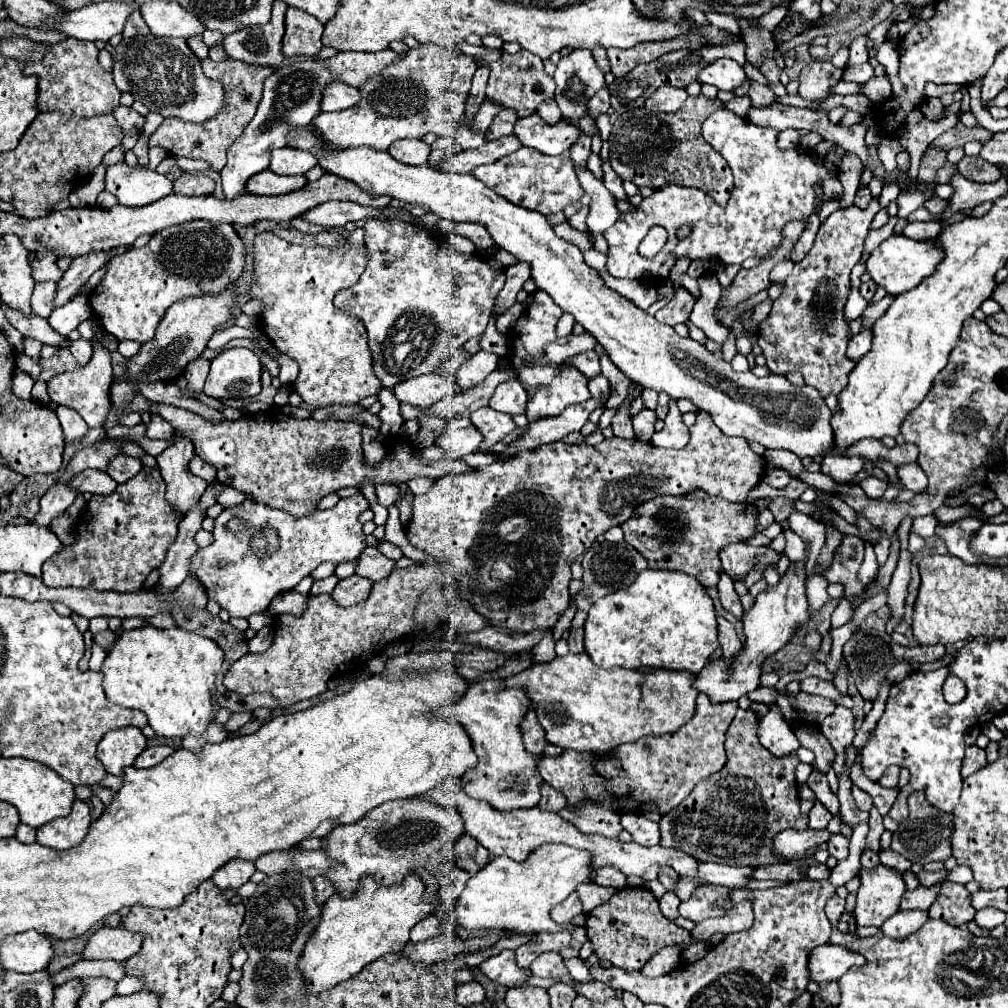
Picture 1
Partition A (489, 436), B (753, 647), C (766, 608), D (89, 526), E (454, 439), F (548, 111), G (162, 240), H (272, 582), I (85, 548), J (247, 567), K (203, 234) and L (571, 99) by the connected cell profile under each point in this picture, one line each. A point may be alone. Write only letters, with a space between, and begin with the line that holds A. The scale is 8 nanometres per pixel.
A
B C
D I
E
F
G K
H J
L

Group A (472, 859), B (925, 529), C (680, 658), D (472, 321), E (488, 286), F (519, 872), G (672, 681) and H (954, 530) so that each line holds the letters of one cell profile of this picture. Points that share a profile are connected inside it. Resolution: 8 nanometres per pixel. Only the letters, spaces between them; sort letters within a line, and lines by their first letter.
A
B
C
D E
F
G
H

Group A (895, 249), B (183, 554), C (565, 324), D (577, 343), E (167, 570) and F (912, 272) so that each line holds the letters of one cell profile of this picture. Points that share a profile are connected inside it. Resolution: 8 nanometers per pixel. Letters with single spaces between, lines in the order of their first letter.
A F
B E
C
D

